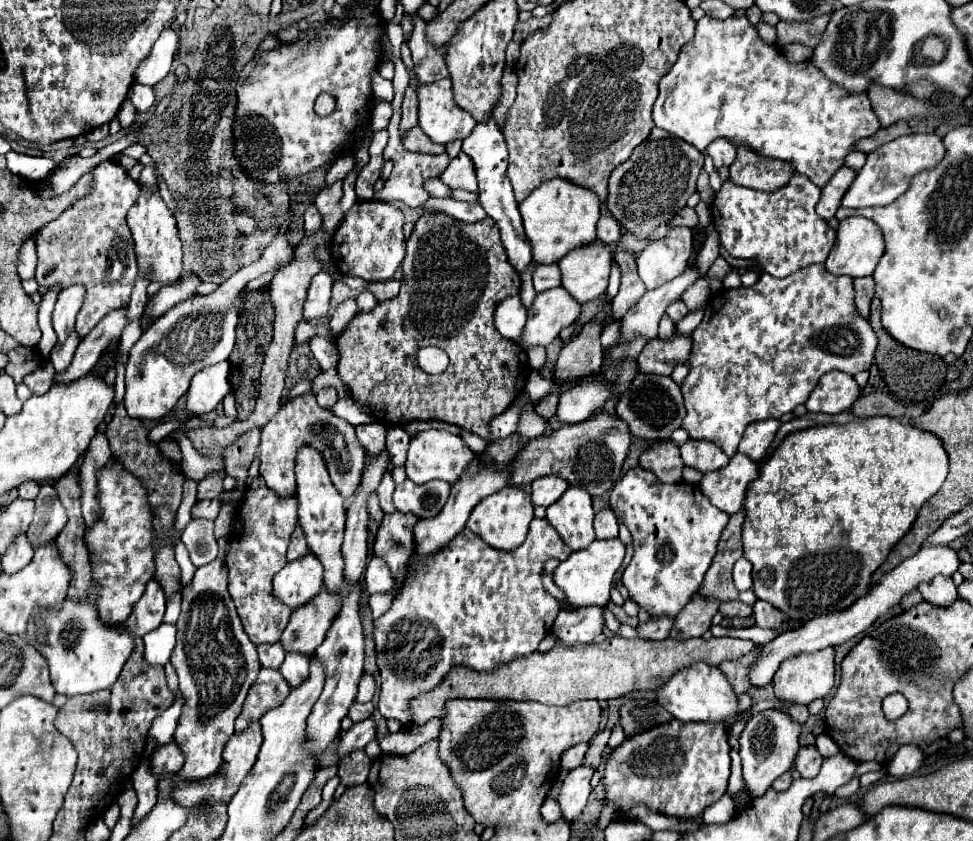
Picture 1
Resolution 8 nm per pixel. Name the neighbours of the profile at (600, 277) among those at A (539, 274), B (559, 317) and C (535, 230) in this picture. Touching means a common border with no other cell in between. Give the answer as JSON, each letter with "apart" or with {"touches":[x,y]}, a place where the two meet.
{"A":{"touches":[560,273]},"B":{"touches":[570,295]},"C":{"touches":[570,250]}}

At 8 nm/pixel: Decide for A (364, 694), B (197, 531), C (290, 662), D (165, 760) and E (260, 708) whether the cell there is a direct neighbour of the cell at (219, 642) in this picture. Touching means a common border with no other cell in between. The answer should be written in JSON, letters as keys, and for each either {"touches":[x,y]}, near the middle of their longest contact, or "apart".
{"A":"apart","B":{"touches":[207,563]},"C":"apart","D":{"touches":[182,753]},"E":{"touches":[245,699]}}

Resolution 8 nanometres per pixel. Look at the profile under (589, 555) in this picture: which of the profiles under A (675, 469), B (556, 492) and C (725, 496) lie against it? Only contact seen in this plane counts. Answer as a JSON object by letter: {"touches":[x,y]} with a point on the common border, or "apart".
{"A":"apart","B":"apart","C":"apart"}

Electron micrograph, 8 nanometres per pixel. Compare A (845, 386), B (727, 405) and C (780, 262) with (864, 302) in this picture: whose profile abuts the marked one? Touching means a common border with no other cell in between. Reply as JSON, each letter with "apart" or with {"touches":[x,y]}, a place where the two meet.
{"A":"apart","B":{"touches":[855,303]},"C":"apart"}

